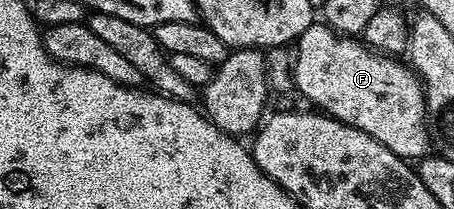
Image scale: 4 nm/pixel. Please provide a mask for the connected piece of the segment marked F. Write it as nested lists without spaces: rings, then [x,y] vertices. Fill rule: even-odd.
[[[316,21],[296,40],[292,70],[296,91],[315,103],[310,105],[319,112],[376,137],[380,145],[407,161],[431,154],[422,80],[401,58],[383,55],[349,35],[335,35],[331,27]]]

